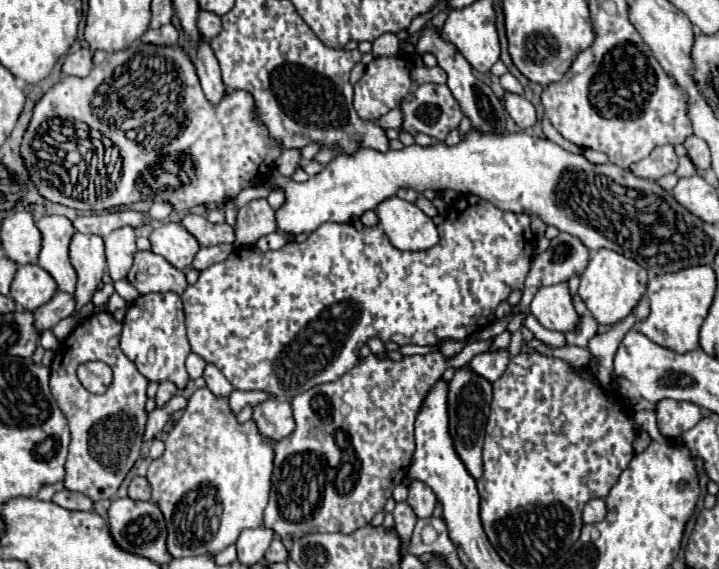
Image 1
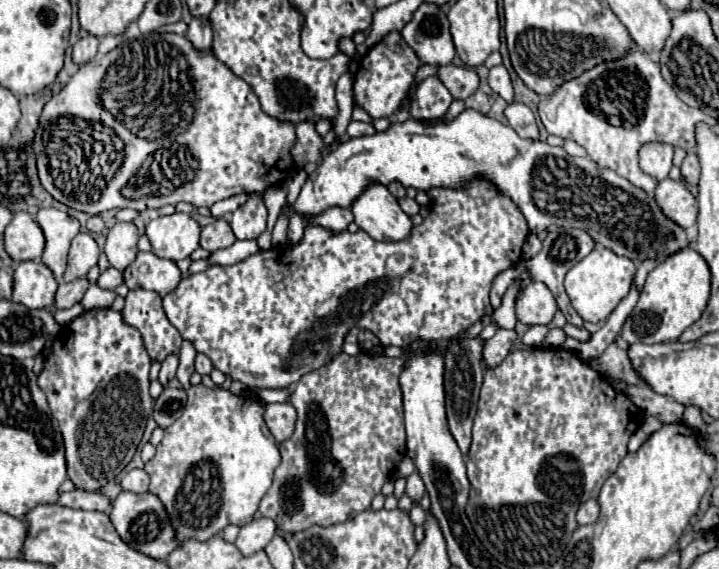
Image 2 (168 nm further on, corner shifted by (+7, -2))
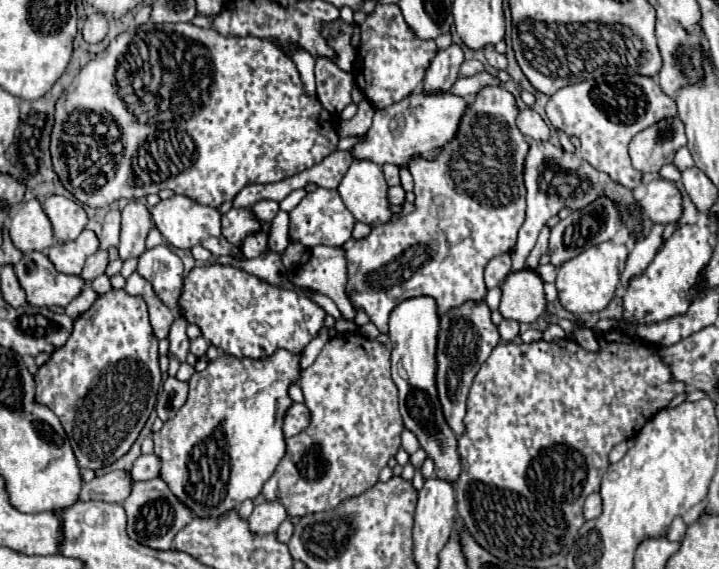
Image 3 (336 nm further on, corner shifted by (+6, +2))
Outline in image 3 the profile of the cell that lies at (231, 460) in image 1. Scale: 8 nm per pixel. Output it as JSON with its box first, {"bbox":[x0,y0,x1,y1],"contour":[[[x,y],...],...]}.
{"bbox":[153,351,301,519],"contour":[[[277,351],[277,355],[273,355],[273,359],[263,359],[263,361],[255,361],[255,359],[233,359],[233,357],[219,357],[217,361],[211,361],[209,367],[201,373],[195,373],[189,379],[189,399],[187,403],[179,409],[179,413],[171,419],[165,421],[163,429],[159,433],[153,433],[153,441],[155,441],[155,455],[161,459],[161,479],[169,485],[169,489],[173,491],[173,495],[191,509],[193,517],[201,517],[201,519],[219,519],[223,513],[237,509],[243,501],[247,499],[255,499],[261,489],[263,483],[273,475],[275,467],[279,465],[279,461],[285,455],[285,437],[281,431],[281,423],[283,423],[283,415],[285,411],[291,407],[291,399],[287,395],[287,387],[297,381],[299,377],[299,359],[301,355],[289,355],[289,351]]]}

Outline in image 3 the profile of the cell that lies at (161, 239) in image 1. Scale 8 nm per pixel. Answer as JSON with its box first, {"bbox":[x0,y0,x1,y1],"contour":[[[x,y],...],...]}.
{"bbox":[151,195,239,257],"contour":[[[175,195],[173,199],[161,201],[159,205],[155,205],[151,209],[151,217],[155,221],[155,227],[161,231],[161,235],[165,237],[165,241],[171,247],[177,249],[191,249],[195,245],[201,245],[205,249],[211,251],[211,255],[221,257],[221,255],[239,255],[239,249],[235,245],[231,245],[227,239],[223,239],[221,235],[221,215],[215,207],[203,207],[183,195]]]}

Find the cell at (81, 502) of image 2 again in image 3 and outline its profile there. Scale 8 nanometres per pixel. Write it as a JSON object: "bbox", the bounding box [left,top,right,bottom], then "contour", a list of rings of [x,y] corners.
{"bbox":[79,471,131,503],"contour":[[[111,471],[107,475],[95,477],[89,483],[83,483],[79,493],[81,501],[107,501],[123,503],[131,491],[131,479],[125,471]]]}

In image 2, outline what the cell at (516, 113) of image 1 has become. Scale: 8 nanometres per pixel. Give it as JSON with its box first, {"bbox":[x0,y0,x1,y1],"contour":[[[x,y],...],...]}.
{"bbox":[504,103,538,139],"contour":[[[510,103],[508,109],[504,111],[510,127],[526,139],[538,139],[538,127],[534,113],[524,105],[524,103]]]}

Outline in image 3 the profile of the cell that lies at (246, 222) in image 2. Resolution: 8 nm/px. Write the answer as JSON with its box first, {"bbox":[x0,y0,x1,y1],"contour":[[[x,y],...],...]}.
{"bbox":[251,199,279,223],"contour":[[[269,199],[267,201],[259,201],[259,203],[255,203],[251,207],[251,211],[253,211],[255,219],[261,221],[261,223],[273,221],[273,217],[279,213],[279,203],[277,201],[269,201]]]}

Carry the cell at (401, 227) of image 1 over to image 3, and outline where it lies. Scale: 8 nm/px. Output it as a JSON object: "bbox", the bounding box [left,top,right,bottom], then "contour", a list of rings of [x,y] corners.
{"bbox":[337,161,393,225],"contour":[[[353,161],[337,187],[345,207],[353,217],[367,225],[389,223],[393,217],[391,203],[387,199],[387,183],[381,167],[369,161]]]}

